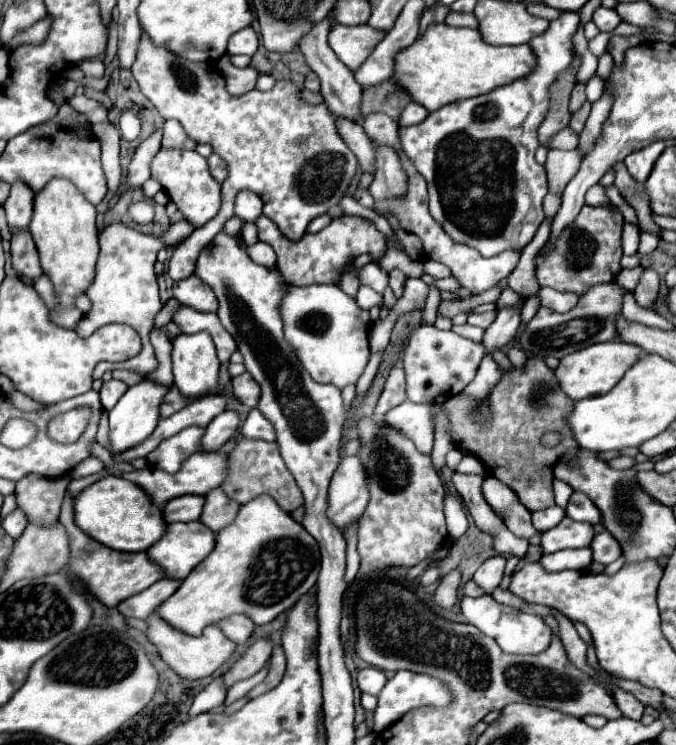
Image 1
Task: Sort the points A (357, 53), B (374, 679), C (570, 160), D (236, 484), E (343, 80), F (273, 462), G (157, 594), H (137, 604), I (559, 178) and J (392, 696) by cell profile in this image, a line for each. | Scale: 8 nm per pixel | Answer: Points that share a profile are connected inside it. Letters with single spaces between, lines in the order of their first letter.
A
B
C I
D F
E
G H
J

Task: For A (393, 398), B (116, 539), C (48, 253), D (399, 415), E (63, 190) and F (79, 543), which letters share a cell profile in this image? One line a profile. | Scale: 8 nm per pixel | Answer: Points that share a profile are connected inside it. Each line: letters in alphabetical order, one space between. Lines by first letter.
A
B
C E
D
F

